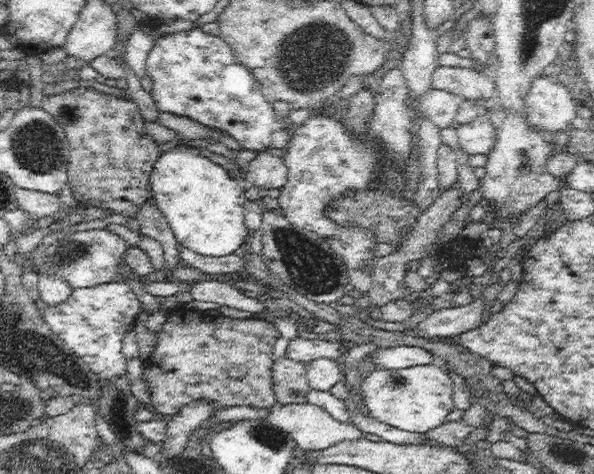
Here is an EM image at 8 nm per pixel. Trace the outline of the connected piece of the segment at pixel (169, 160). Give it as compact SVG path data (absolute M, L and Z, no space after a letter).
M179 144L169 152L163 152L151 170L150 183L153 199L180 245L203 256L227 256L239 247L247 247L250 231L243 220L243 206L246 201L242 195L244 190L227 169L211 162L207 156L201 154L199 148L187 149L187 145Z

